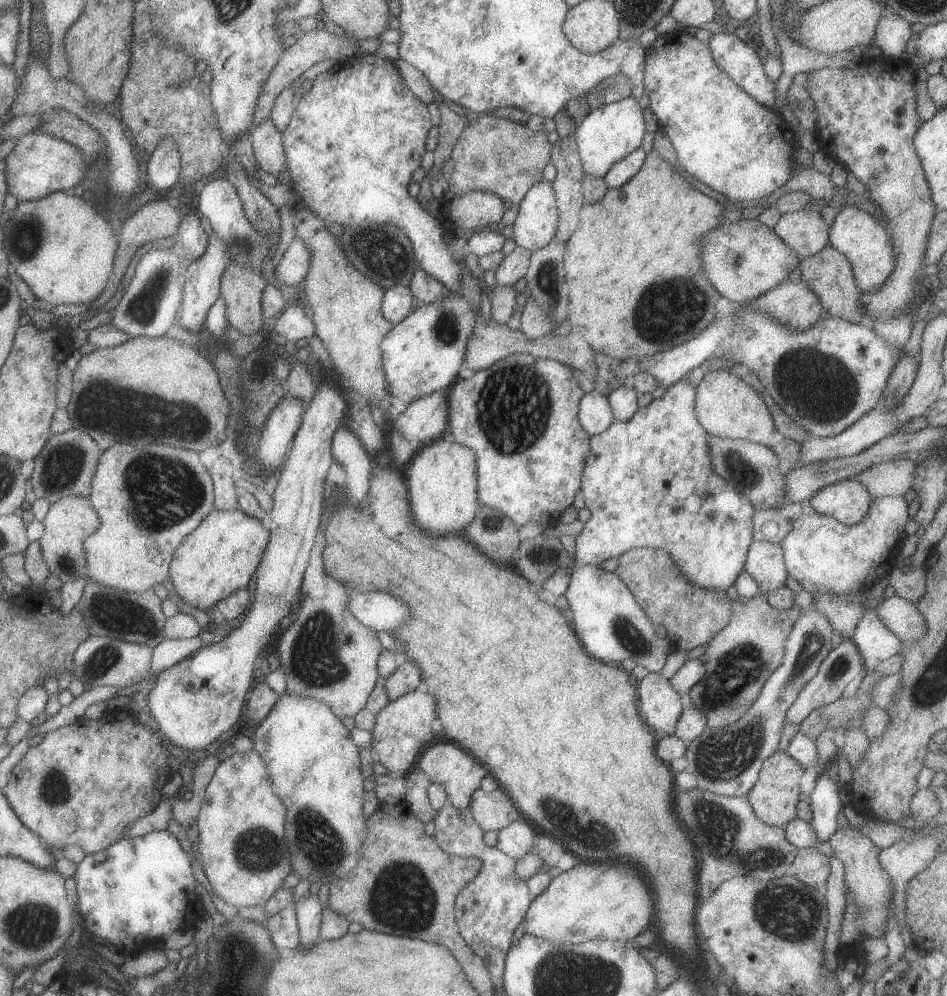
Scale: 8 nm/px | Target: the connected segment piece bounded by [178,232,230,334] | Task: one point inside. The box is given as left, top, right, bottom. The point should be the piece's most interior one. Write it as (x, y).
(202, 286)

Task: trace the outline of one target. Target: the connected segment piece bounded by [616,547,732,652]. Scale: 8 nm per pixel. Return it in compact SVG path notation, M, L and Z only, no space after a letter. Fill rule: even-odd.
M652 547L636 548L618 557L617 575L630 589L638 606L652 620L654 626L664 626L671 650L688 652L710 642L726 628L732 616L731 599L722 590L704 590L694 587L676 566L668 552Z

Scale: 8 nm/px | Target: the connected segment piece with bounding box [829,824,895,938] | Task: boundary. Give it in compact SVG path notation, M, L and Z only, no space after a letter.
M848 825L837 829L829 840L833 856L839 858L845 866L846 892L854 896L857 912L860 912L859 930L863 938L878 938L884 936L890 918L890 900L895 894L893 882L886 870L878 862L881 848L862 834L858 828Z

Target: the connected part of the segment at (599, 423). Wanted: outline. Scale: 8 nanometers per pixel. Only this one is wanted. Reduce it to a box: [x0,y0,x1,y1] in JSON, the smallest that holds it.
[579,391,614,436]

